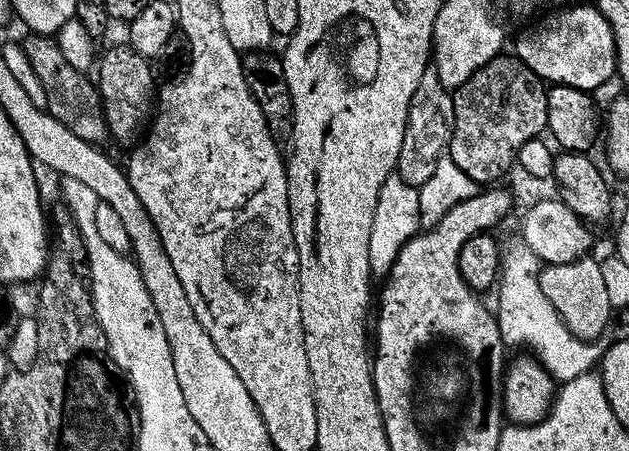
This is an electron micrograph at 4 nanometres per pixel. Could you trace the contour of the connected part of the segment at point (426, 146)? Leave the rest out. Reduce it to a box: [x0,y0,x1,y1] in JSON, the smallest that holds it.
[395,71,454,189]

